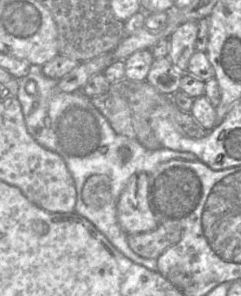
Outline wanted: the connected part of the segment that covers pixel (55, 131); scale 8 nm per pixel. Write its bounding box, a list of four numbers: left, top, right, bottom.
[16,66,197,271]

